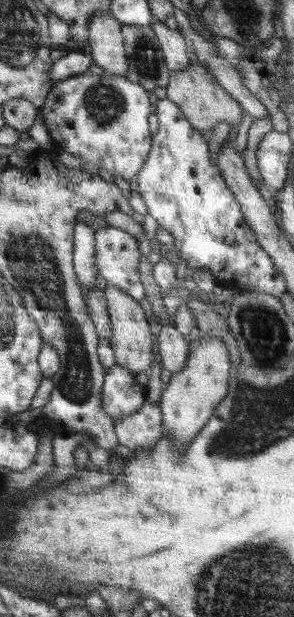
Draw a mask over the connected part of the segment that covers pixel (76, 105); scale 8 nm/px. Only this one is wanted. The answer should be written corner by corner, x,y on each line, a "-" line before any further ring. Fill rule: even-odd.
88,71
62,79
52,85
50,95
44,105
38,107
42,111
42,123
46,127
48,137
54,141
56,151
66,151
82,163
98,165
98,169
112,173
114,177
122,177
124,181
134,183
134,177
144,169
148,161
150,149
150,131
148,131
148,115
152,113
154,97
142,87
132,83
126,77
118,75
90,75

